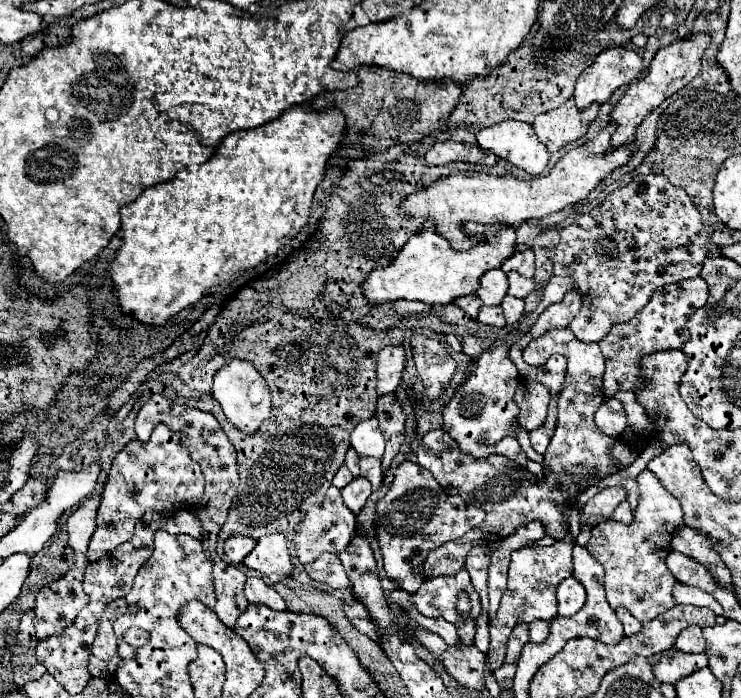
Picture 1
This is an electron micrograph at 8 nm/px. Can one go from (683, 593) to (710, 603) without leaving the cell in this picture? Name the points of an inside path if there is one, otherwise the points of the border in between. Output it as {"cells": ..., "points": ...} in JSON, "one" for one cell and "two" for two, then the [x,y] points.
{"cells":"one","points":[[697,599]]}

